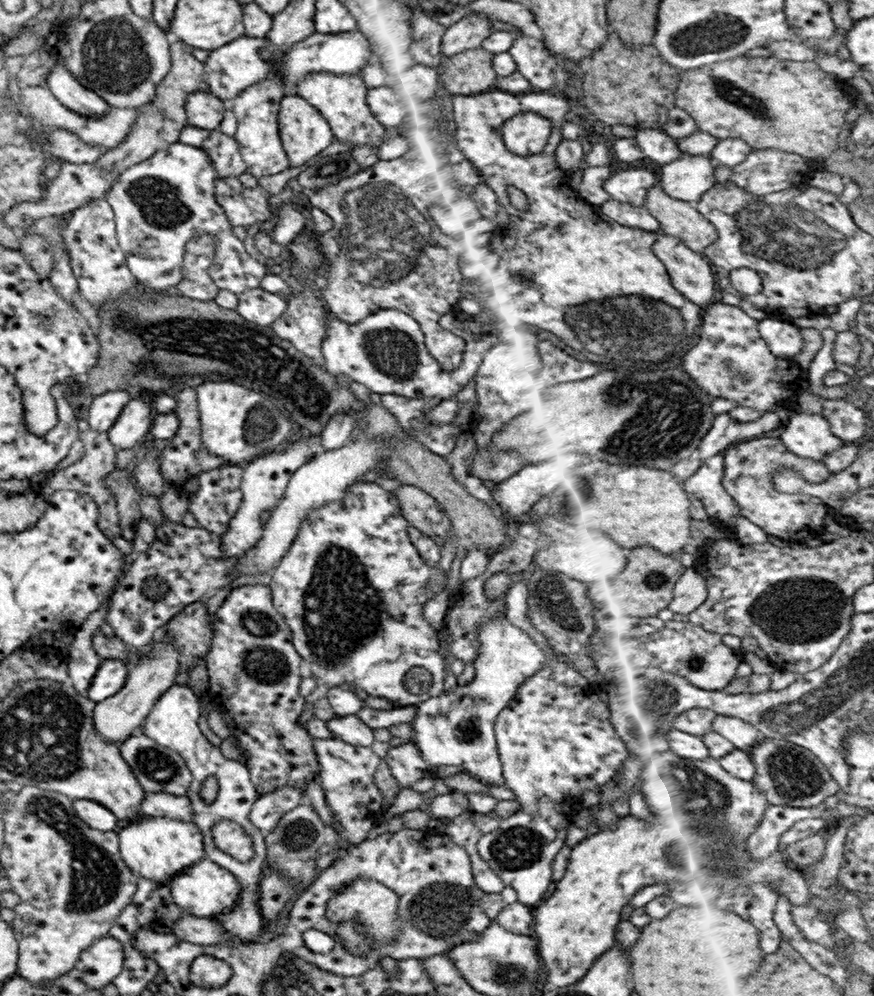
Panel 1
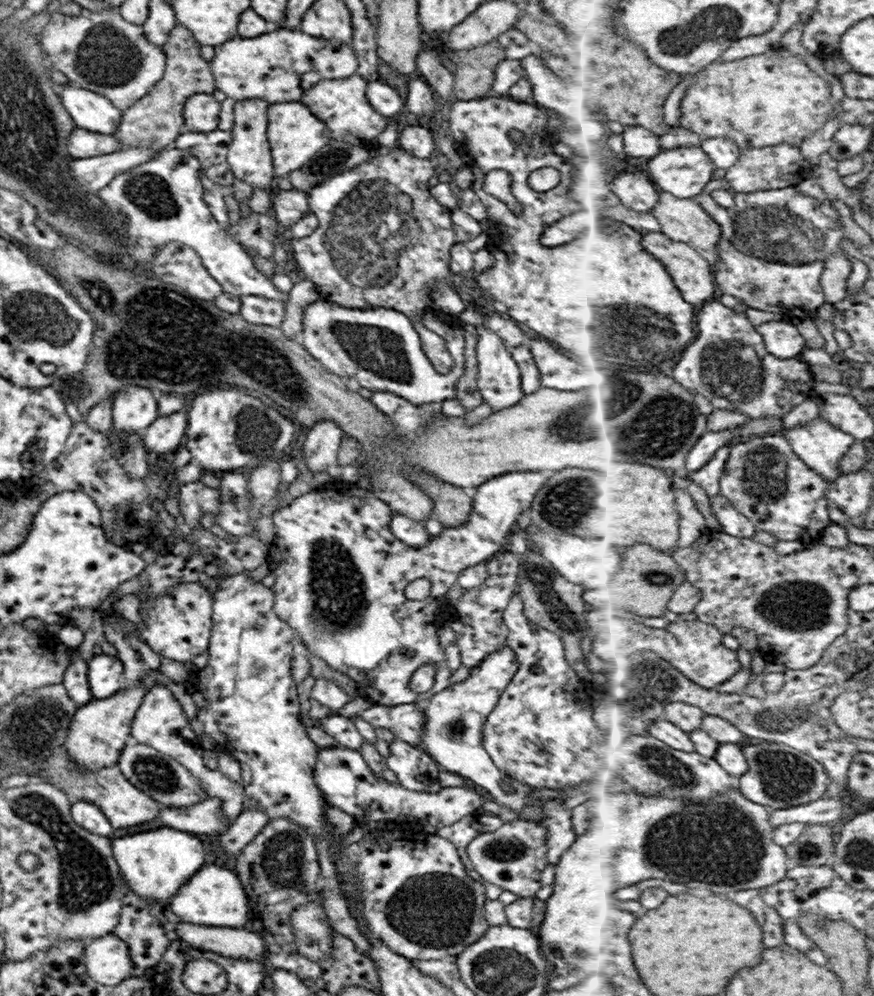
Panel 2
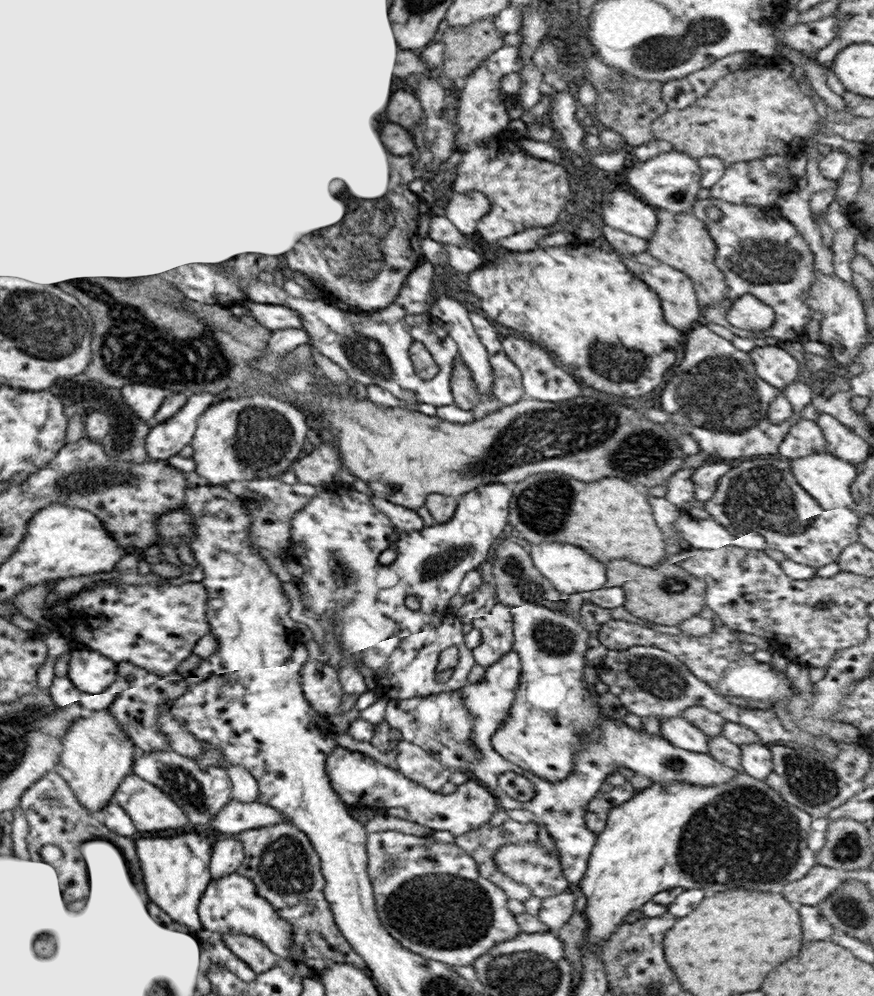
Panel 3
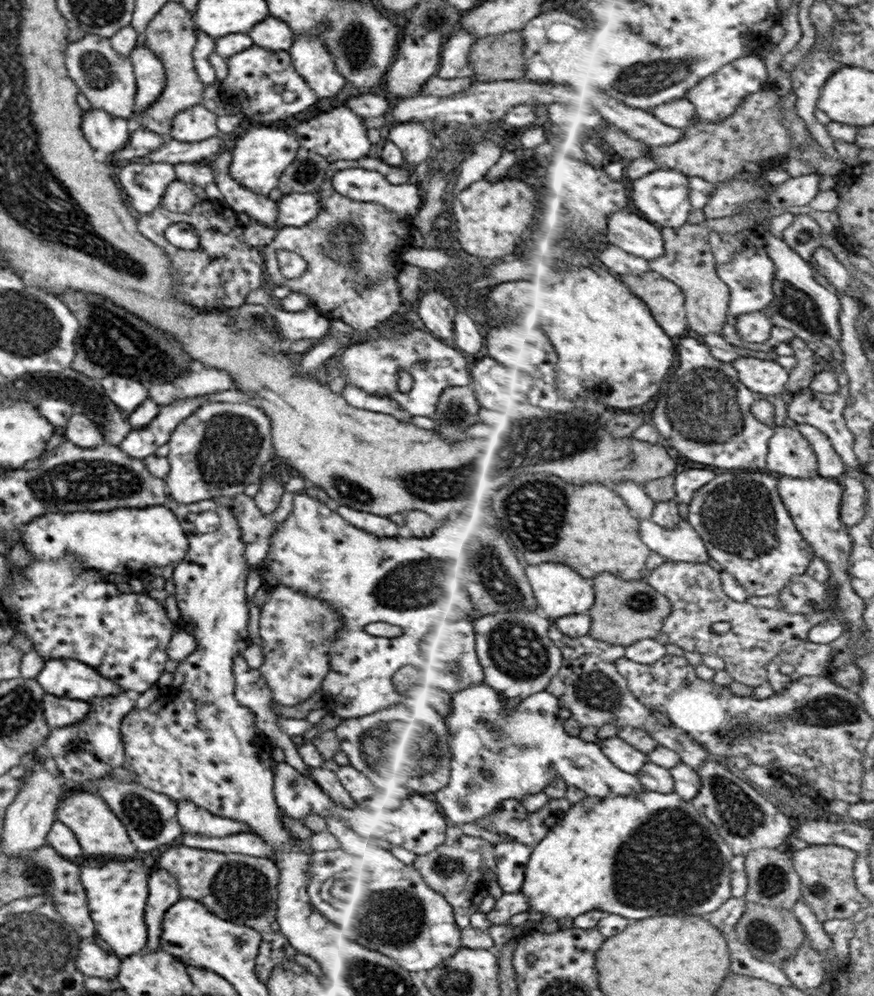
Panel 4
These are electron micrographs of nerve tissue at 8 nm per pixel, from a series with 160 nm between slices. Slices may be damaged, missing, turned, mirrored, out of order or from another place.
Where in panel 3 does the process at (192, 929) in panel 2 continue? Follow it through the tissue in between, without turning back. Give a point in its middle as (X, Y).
(258, 958)

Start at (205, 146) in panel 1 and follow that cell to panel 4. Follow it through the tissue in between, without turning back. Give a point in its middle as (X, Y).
(200, 172)

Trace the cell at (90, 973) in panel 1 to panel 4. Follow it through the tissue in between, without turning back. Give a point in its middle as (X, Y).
(93, 962)

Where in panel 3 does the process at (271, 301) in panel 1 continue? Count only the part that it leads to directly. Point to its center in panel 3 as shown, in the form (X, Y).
(273, 317)

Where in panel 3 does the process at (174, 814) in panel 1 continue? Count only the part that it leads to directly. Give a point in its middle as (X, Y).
(235, 817)

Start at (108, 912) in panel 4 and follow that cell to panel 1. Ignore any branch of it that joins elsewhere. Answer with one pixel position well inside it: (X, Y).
(157, 849)

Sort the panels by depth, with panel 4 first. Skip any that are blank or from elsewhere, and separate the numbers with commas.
4, 3, 2, 1

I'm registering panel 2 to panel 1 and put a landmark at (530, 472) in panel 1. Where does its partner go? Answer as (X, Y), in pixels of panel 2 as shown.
(523, 471)

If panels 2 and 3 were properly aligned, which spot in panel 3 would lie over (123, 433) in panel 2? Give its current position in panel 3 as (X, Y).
(118, 436)

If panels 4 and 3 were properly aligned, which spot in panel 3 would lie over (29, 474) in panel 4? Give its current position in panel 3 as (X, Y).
(47, 475)

